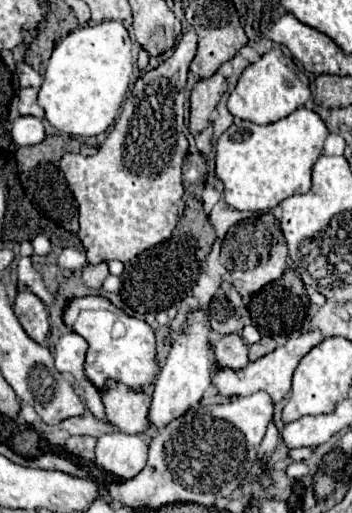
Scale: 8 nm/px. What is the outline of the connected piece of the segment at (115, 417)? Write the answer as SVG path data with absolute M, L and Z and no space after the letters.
M108 382L102 402L106 406L108 420L124 434L140 436L150 428L150 396L144 392L134 392L122 384Z

